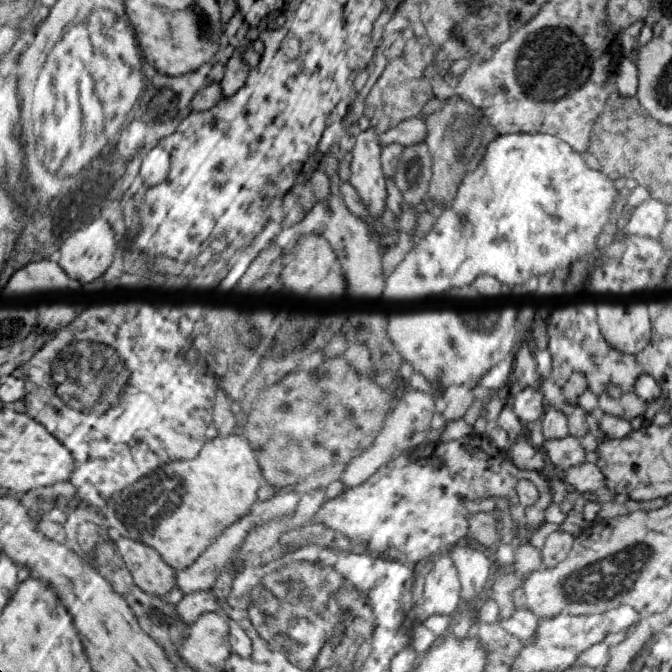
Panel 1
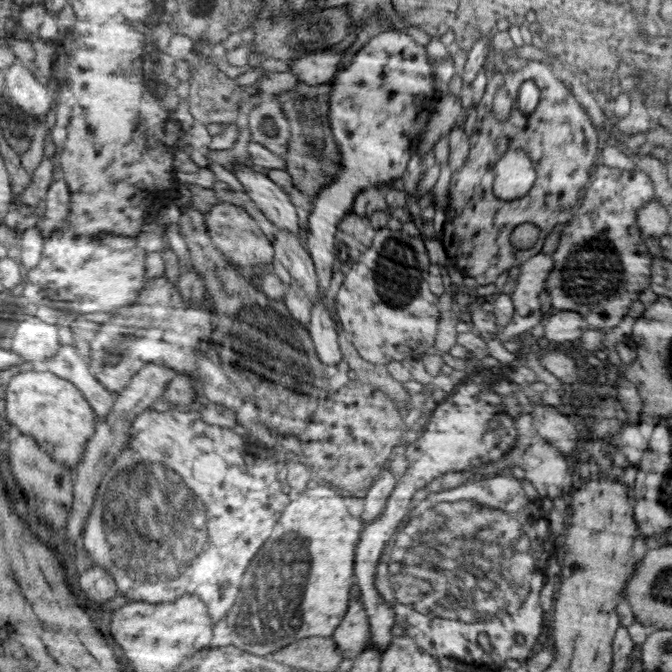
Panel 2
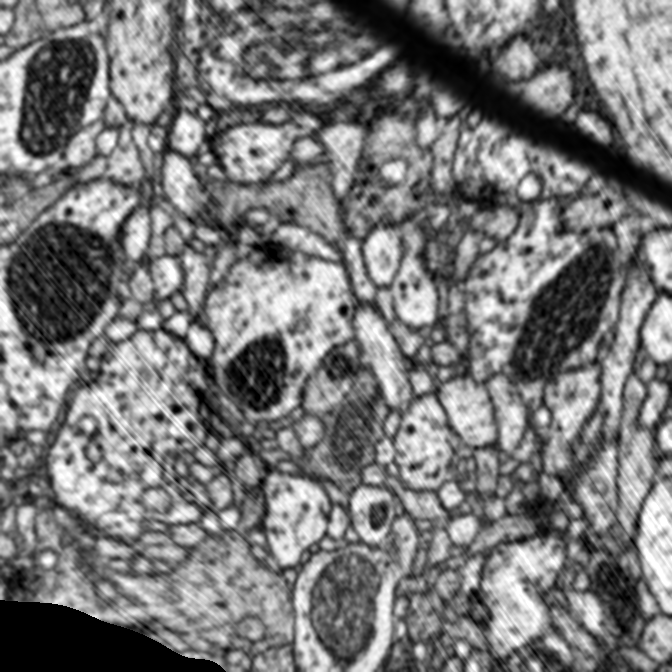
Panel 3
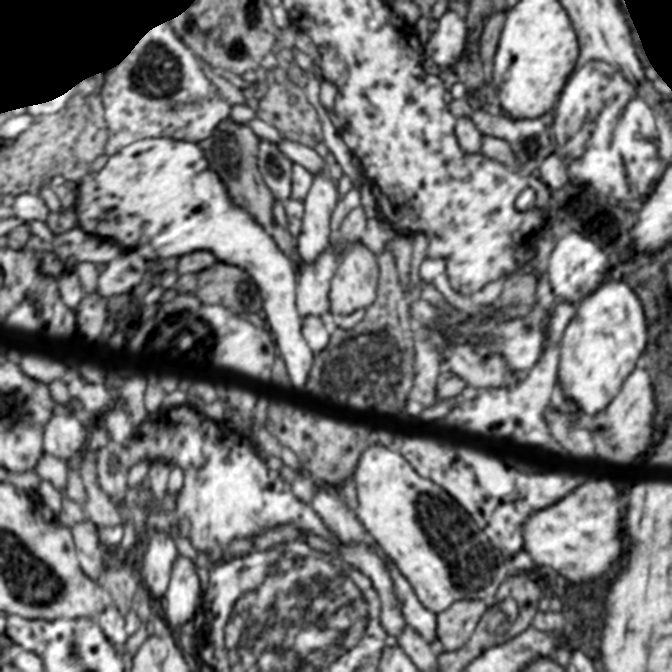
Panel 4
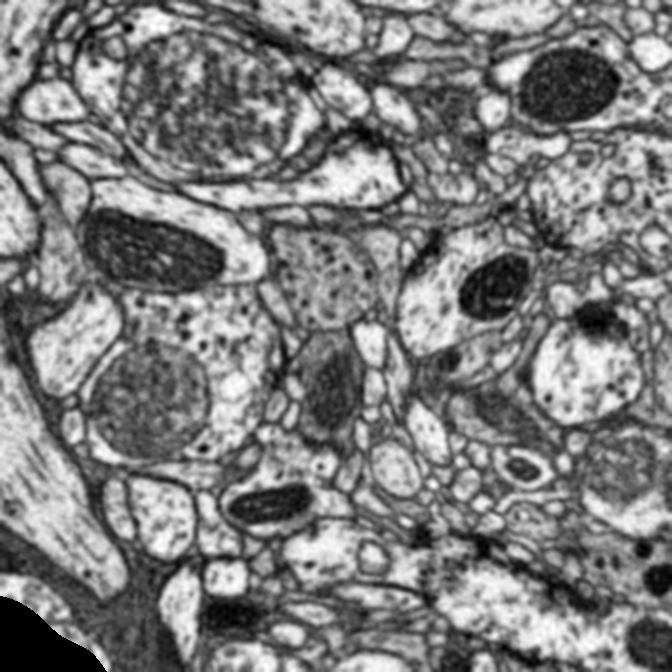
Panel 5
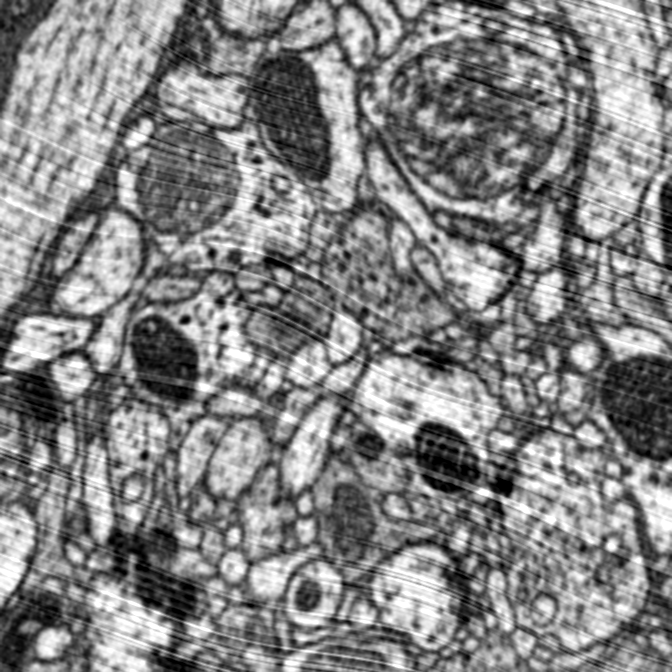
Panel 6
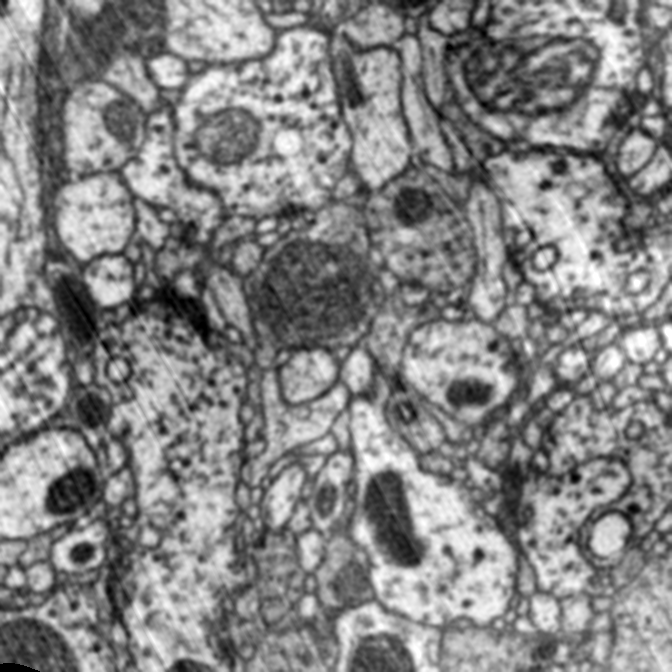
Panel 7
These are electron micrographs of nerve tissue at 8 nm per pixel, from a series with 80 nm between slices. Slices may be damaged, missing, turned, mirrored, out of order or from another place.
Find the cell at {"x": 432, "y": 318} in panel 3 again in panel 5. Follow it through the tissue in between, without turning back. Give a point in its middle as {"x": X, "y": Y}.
{"x": 374, "y": 389}

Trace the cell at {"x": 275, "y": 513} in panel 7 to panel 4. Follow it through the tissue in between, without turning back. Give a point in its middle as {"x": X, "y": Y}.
{"x": 315, "y": 233}

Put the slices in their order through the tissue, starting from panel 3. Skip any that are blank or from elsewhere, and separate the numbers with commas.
3, 6, 5, 2, 4, 1, 7

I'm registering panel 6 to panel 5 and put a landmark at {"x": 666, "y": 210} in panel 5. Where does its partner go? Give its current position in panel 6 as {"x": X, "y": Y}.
{"x": 577, "y": 596}

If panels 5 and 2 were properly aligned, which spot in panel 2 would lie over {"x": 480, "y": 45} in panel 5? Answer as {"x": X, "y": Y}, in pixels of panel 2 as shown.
{"x": 623, "y": 361}

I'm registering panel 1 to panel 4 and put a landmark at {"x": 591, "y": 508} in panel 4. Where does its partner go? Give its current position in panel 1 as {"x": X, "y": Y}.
{"x": 20, "y": 431}

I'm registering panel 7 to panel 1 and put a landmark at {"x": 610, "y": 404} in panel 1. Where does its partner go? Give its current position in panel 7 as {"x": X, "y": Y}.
{"x": 632, "y": 412}

